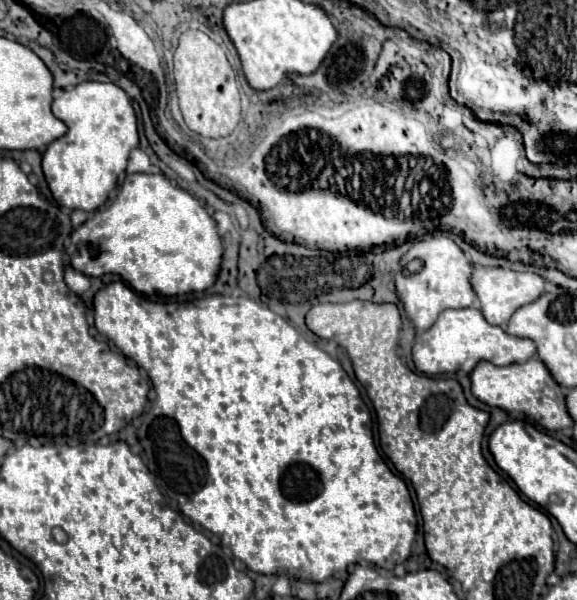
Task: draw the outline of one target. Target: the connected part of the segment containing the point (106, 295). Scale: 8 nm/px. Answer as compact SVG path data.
M111 282L95 294L93 318L97 332L109 338L127 358L131 358L149 374L157 394L157 400L153 400L151 408L147 408L147 416L143 414L143 422L137 430L137 438L143 446L145 466L149 466L149 472L157 478L161 494L175 500L179 504L179 510L191 522L219 536L221 544L233 550L233 556L257 574L287 574L293 580L323 582L325 578L333 576L333 572L359 562L367 562L383 570L393 570L395 562L401 564L409 556L417 530L415 508L407 484L397 478L379 458L373 442L369 410L363 404L357 386L351 382L341 364L321 350L321 338L308 329L306 322L305 330L301 330L289 322L289 316L281 316L269 310L269 306L265 306L261 300L258 302L261 306L247 296L233 298L221 294L187 302L187 306L183 302L153 302L147 296L125 286L123 282Z

